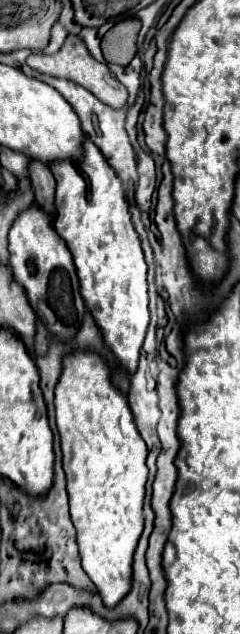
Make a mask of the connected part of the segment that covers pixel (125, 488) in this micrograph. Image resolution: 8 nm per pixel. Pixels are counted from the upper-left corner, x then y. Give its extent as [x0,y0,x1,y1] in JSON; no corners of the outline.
[55,351,147,607]

